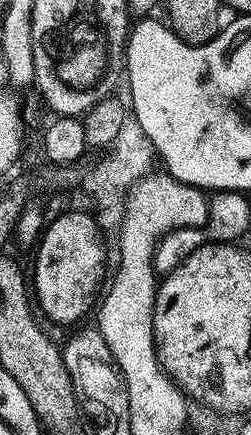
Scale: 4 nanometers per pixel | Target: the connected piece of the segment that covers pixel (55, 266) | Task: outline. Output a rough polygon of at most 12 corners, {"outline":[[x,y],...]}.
{"outline":[[91,212],[43,230],[34,301],[68,325],[97,300],[102,230]]}

